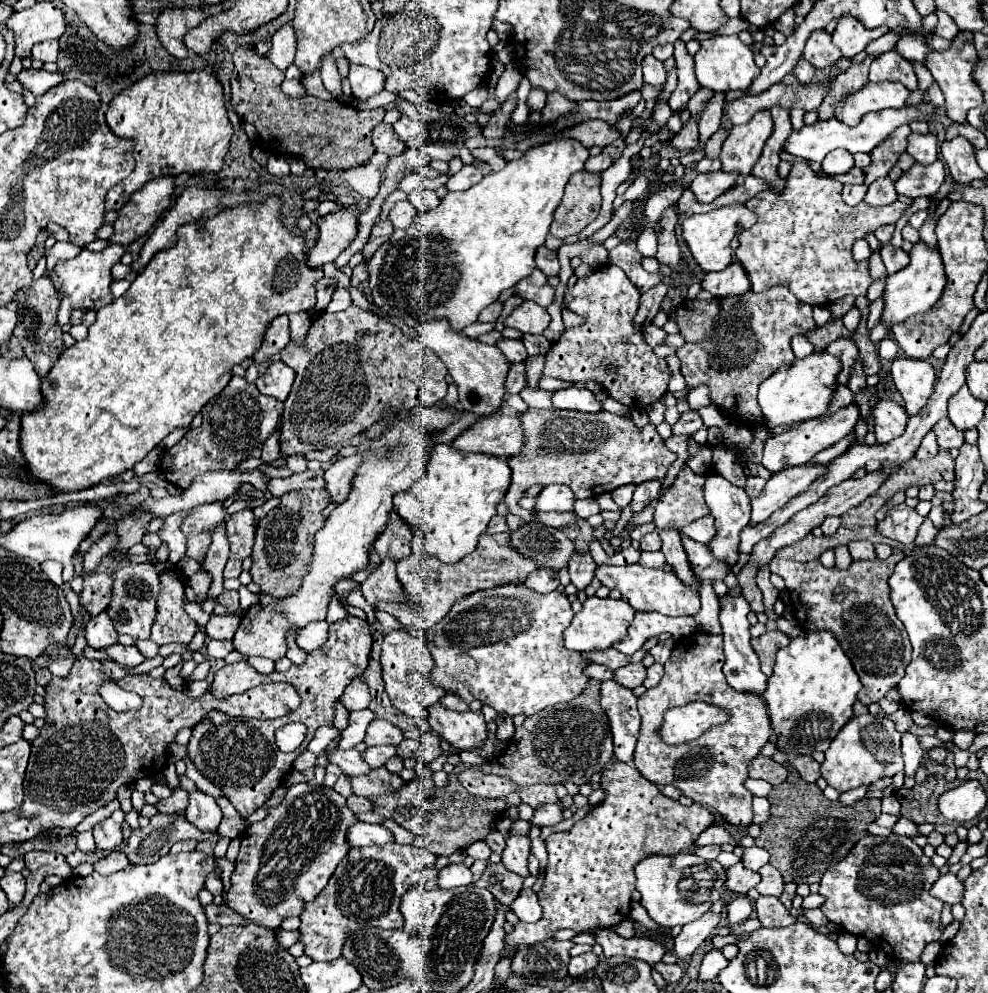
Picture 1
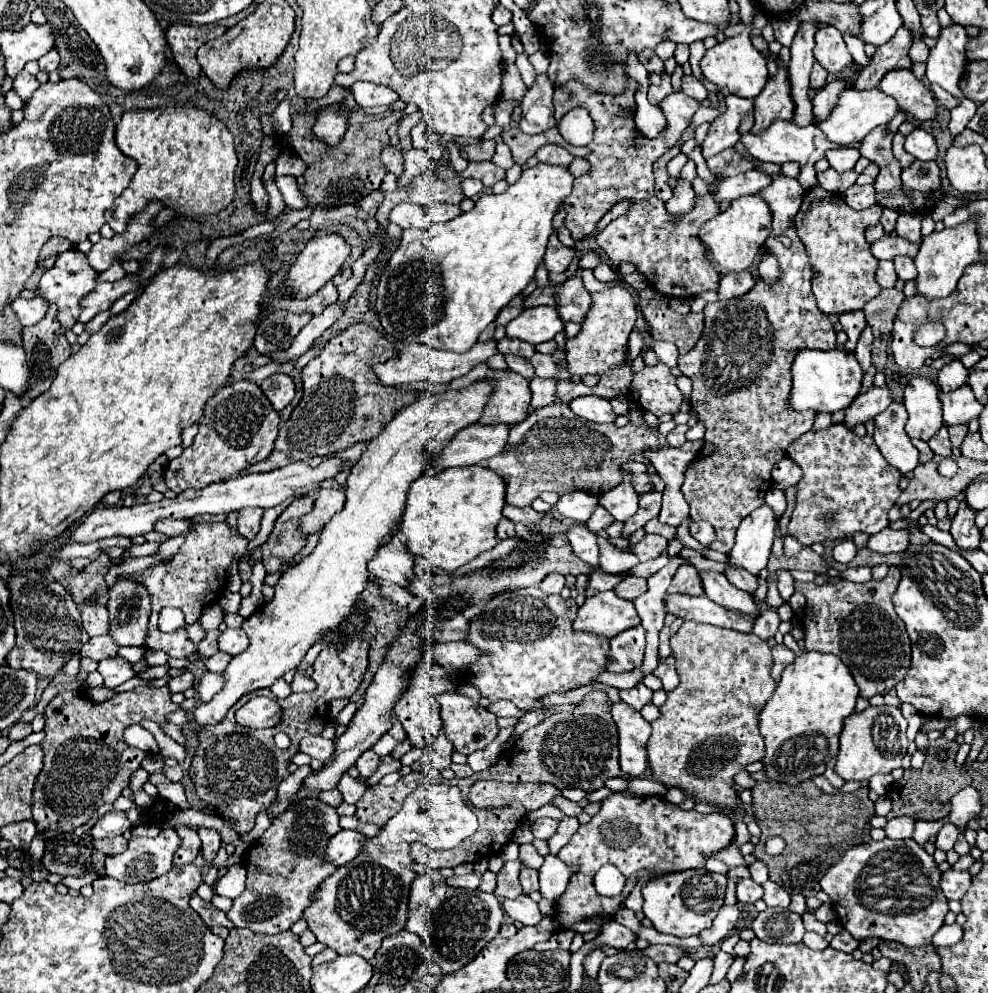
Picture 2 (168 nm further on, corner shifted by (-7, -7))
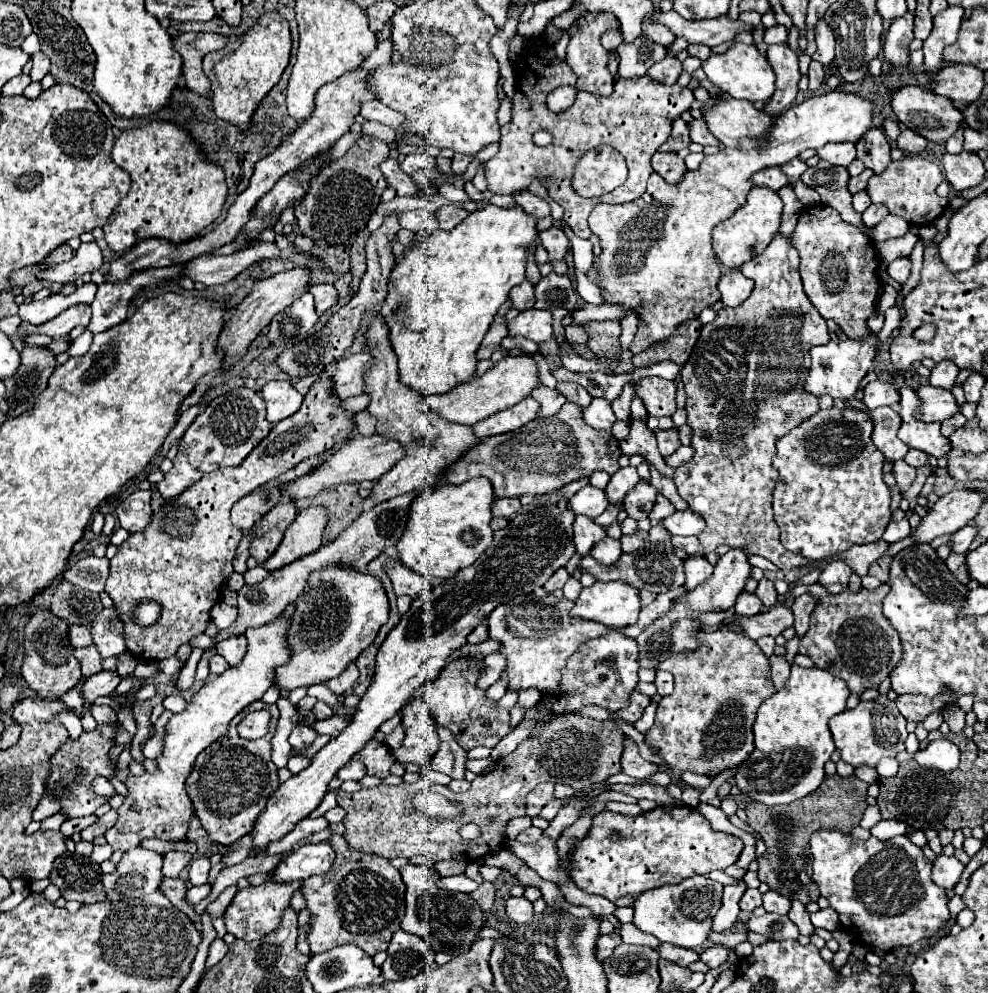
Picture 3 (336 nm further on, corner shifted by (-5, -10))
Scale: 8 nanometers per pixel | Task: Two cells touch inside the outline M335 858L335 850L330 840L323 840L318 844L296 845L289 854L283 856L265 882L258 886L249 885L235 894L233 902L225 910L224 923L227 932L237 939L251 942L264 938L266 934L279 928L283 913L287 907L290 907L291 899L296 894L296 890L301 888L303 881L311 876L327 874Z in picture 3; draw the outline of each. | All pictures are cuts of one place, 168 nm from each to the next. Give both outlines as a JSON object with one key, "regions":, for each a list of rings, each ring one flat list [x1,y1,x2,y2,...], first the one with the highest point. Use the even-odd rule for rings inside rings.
{"regions":[[[330,840,296,845,293,850,284,855,274,869,278,882,304,881,311,876,327,874,331,870,336,854]],[[274,871,269,873,267,880,258,886,247,886,235,894,233,902,225,910,225,926,227,932,233,934,235,938,251,942,264,938,266,934,279,928,282,922,283,913,290,907,291,899,296,890,301,888,303,881,278,882,275,879]]]}

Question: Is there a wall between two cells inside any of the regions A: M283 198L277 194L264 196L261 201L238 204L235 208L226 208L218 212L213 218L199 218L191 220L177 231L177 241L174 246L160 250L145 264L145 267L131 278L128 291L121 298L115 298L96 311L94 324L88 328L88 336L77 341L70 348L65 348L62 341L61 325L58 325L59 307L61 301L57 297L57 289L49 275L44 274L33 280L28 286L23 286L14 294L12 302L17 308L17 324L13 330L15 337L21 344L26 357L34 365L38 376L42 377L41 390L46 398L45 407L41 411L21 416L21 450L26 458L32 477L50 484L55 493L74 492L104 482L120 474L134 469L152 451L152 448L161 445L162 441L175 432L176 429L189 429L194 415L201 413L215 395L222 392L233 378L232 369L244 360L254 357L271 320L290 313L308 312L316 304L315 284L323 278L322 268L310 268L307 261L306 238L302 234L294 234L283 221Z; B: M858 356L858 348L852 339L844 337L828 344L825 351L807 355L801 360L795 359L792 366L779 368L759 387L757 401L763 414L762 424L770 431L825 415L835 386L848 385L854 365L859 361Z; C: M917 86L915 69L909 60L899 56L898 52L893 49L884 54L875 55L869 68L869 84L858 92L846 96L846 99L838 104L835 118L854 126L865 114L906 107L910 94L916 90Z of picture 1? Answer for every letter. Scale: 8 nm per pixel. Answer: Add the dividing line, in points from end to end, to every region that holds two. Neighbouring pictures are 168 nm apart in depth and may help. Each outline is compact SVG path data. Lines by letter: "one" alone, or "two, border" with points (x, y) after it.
A: two, border (65, 348), (47, 374), (42, 378)
B: two, border (825, 352), (829, 352), (840, 364), (840, 369), (836, 373), (837, 383)
C: two, border (869, 82), (877, 82), (884, 79), (895, 80), (903, 83), (911, 91)

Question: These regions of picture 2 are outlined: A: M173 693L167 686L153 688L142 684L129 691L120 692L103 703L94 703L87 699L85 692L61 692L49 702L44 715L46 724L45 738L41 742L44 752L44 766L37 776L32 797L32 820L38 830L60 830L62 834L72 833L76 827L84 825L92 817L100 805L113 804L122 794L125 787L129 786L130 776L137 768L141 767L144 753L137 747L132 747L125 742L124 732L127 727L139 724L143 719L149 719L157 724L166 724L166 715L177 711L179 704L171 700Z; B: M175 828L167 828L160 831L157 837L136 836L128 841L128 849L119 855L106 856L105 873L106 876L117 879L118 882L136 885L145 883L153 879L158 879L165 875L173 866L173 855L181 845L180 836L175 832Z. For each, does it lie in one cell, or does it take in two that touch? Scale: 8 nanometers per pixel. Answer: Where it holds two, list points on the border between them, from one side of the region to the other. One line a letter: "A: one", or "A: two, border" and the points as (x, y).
A: one
B: one

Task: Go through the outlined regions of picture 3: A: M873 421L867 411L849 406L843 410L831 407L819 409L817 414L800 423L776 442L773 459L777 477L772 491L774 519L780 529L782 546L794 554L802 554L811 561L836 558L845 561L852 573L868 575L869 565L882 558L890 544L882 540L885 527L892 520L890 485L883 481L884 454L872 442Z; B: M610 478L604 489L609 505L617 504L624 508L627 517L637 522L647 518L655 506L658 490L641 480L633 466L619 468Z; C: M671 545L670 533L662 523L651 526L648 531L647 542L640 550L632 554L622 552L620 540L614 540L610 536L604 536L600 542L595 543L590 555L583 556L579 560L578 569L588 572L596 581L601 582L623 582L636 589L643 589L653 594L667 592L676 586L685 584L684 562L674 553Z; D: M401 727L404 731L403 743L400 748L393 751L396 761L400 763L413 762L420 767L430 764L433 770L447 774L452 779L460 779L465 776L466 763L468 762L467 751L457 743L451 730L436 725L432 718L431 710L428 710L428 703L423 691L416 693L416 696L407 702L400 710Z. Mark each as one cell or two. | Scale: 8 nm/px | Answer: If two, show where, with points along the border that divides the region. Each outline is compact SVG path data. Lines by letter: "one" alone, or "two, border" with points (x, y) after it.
A: two, border (880, 539), (870, 543), (851, 545), (834, 557)
B: two, border (641, 481), (626, 494), (621, 507)
C: two, border (623, 552), (610, 565), (600, 563), (590, 554)
D: two, border (436, 725), (435, 733), (439, 744), (429, 763)

